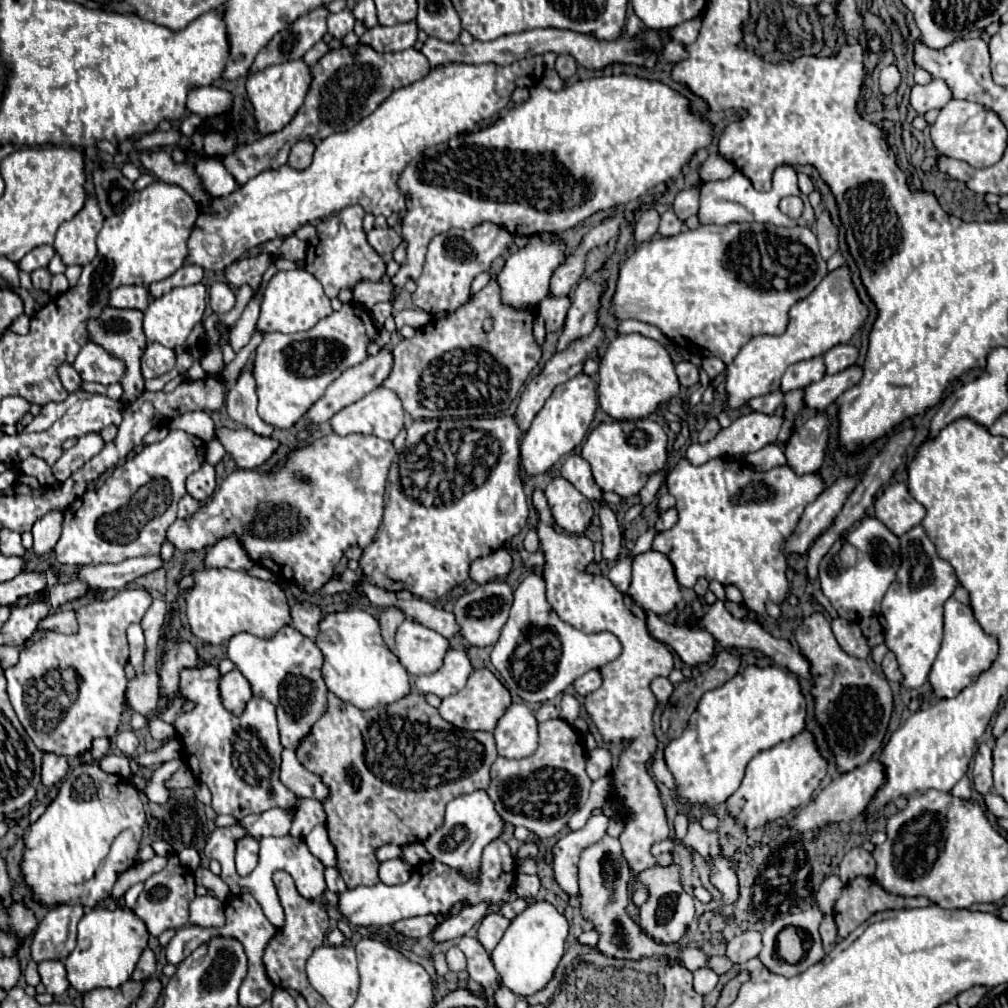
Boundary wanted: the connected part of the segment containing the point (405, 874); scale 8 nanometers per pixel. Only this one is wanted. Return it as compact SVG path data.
M392 859L380 865L380 881L386 885L406 883L410 879L410 873L412 873L412 867L408 867L404 859Z

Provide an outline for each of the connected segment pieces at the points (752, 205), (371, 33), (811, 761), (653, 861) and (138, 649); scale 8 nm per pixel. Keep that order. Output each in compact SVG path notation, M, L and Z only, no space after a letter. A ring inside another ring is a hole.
M788 165L778 167L774 171L774 185L768 193L756 191L752 187L752 183L740 173L736 171L732 177L724 179L724 181L708 181L702 185L700 189L700 211L698 211L698 219L702 225L714 223L714 225L728 225L728 223L744 223L744 221L756 221L756 223L772 223L776 227L810 227L814 223L814 211L808 205L808 197L800 193L798 183L796 183L796 171ZM796 195L804 201L804 213L798 219L792 219L788 215L784 215L778 207L780 199Z
M408 21L392 27L376 25L360 37L360 43L366 43L376 51L404 51L414 47L416 39L418 39L418 25L416 21Z
M802 731L800 735L782 741L766 751L760 751L746 767L744 781L740 789L726 801L728 811L736 817L738 823L748 829L760 827L768 821L784 817L810 801L810 795L816 791L820 781L828 773L828 761L818 751L818 743L812 731Z
M534 489L532 503L538 511L538 537L540 549L544 553L544 581L546 581L546 599L552 605L554 613L574 629L582 633L596 633L596 631L610 631L622 643L622 653L602 665L598 671L602 675L602 687L586 695L586 711L594 721L598 733L602 735L604 743L620 743L630 741L630 745L620 753L618 767L610 771L612 777L612 795L608 797L612 803L618 803L626 809L624 817L624 831L620 835L624 857L634 873L634 893L632 903L642 907L650 893L648 887L638 881L638 875L650 867L668 867L672 865L672 853L652 855L652 845L668 839L670 827L666 819L666 809L662 795L658 791L656 781L648 771L648 763L654 759L660 743L654 735L654 721L652 715L656 711L658 699L654 697L650 683L660 675L668 677L672 671L672 653L660 641L656 641L646 627L646 613L632 603L630 595L620 593L608 577L588 573L586 567L594 559L594 543L586 535L572 535L564 531L556 531L554 519L550 513L550 505L542 489Z
M134 623L132 627L128 627L128 645L129 645L129 663L132 663L136 669L140 669L140 665L144 663L144 655L146 645L144 645L144 631L140 627L140 623Z

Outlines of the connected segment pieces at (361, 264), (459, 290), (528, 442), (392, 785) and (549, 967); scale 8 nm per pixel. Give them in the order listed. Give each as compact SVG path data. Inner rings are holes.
M346 207L336 217L332 217L332 225L326 225L326 221L320 221L316 225L320 243L314 251L314 257L304 263L304 269L322 283L324 293L330 299L336 299L342 289L354 289L360 281L380 281L384 277L386 265L382 257L368 245L366 235L362 231L362 219L362 207Z
M482 223L474 229L452 229L436 235L428 245L422 275L416 279L412 301L418 309L434 315L438 311L452 311L470 299L470 285L478 273L490 271L496 257L504 255L514 245L514 237L494 223Z
M576 375L568 379L566 383L558 385L552 395L548 397L542 411L532 421L530 429L526 431L522 443L520 443L520 461L528 475L538 475L548 471L560 457L568 455L578 447L596 415L598 409L598 393L596 393L596 381L590 375Z
M416 691L398 699L394 705L376 707L372 711L376 711L376 715L362 711L352 703L346 705L334 693L328 693L324 715L312 725L310 733L300 741L296 749L298 761L306 769L318 773L332 793L328 803L324 803L324 811L328 815L326 825L328 835L336 847L338 871L348 889L378 883L378 861L374 851L380 845L424 841L444 821L444 809L450 799L486 789L490 783L490 765L498 757L492 733L462 731L444 719L440 721L438 709L430 707L426 699L422 705L422 695Z
M532 901L522 913L518 913L506 929L502 941L492 951L494 967L500 975L500 983L516 995L532 995L540 991L558 967L564 955L564 943L568 937L568 919L556 911L548 901Z

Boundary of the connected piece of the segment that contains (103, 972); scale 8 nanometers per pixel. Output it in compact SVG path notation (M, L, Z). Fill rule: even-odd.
M106 907L90 909L78 923L78 945L66 959L68 981L80 993L92 991L96 987L118 989L132 977L132 971L148 947L148 929L144 921L128 907L118 907L114 911Z

